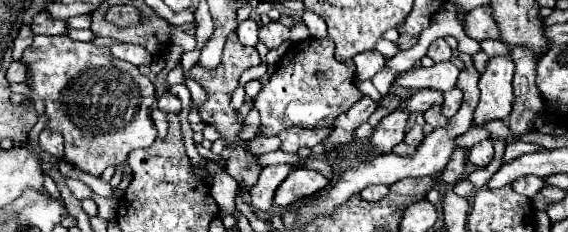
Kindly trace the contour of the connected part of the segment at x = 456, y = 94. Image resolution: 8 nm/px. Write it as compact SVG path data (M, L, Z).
M459 87L451 89L449 93L443 93L443 113L447 117L453 117L459 111L461 101L463 101L463 91Z

